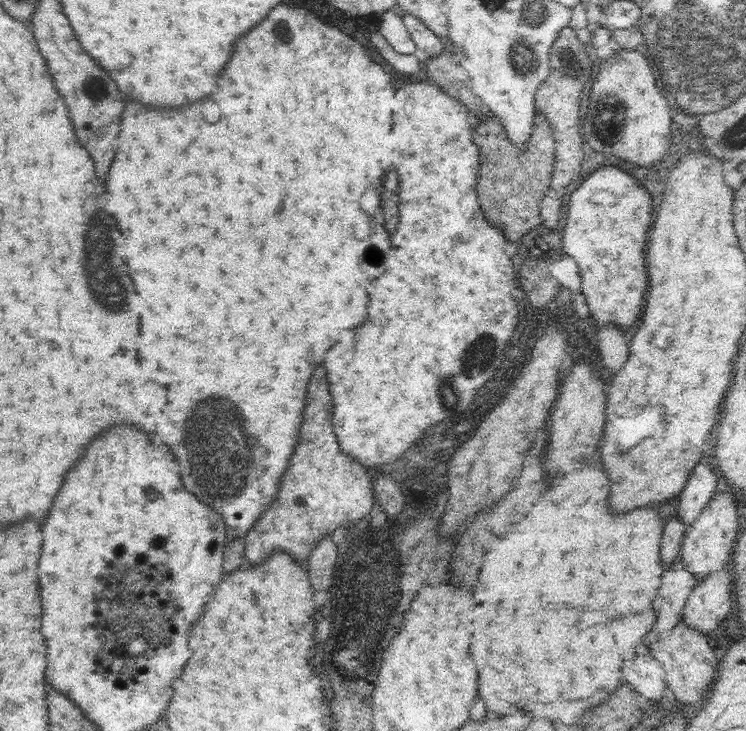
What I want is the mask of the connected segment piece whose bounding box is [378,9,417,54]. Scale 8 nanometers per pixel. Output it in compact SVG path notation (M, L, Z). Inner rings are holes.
M394 9L379 14L380 34L393 46L393 49L400 54L412 54L417 46L407 31L403 18L394 13Z

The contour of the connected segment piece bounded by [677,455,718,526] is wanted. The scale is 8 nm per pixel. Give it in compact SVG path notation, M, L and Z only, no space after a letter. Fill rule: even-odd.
M703 455L679 494L681 503L678 506L677 514L685 526L697 521L702 509L713 497L718 484L717 477L704 460L706 458Z

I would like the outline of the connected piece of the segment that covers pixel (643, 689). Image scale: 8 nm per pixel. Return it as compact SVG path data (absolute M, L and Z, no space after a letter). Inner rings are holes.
M651 654L636 656L634 662L626 660L622 678L642 696L647 706L650 702L660 701L668 689L661 662Z

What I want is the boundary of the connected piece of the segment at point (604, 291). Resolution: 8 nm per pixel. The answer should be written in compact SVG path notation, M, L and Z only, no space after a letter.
M602 166L569 195L568 201L564 250L580 266L588 313L596 320L598 330L608 324L630 328L642 312L648 290L646 232L652 222L650 194L624 170Z

